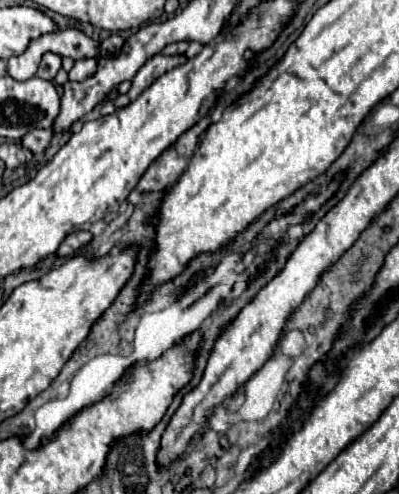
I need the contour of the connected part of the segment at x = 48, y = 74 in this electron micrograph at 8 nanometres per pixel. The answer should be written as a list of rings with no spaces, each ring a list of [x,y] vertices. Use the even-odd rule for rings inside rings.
[[[43,53],[39,69],[37,69],[37,77],[41,79],[55,79],[55,73],[61,69],[61,55],[55,53]]]

